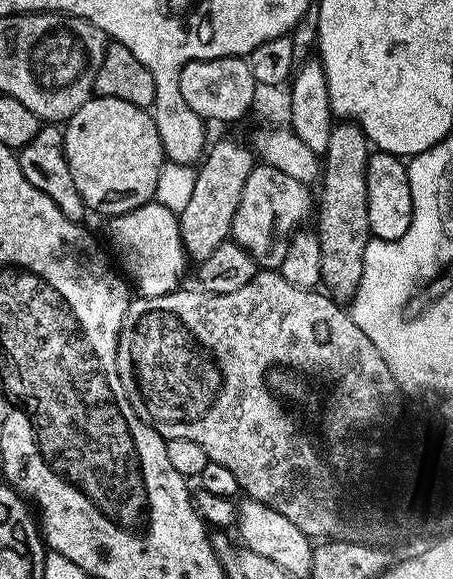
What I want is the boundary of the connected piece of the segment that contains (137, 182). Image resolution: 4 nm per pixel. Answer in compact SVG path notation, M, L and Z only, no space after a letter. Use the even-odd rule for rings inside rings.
M90 97L75 115L64 122L65 154L67 167L71 167L71 179L75 179L75 187L79 187L79 195L83 195L86 210L102 213L105 219L112 219L125 212L135 211L144 204L152 202L156 195L156 183L159 182L160 169L167 161L163 151L163 143L159 139L159 131L153 122L152 112L135 107L131 103L123 103L123 99L110 97Z

